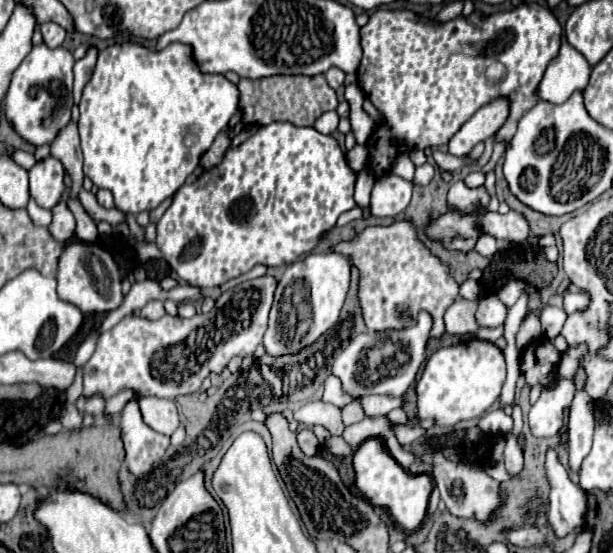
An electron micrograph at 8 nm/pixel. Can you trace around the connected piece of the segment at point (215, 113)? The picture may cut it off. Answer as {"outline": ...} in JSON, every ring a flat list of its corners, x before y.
{"outline":[[124,41,102,49,78,105,84,175,98,189,108,189,114,195,116,209,122,213,138,215,156,209,164,199,172,197,200,165,200,157,238,111,238,95,238,87,224,75,200,71,190,45,172,43,166,49,156,51,140,41]]}

